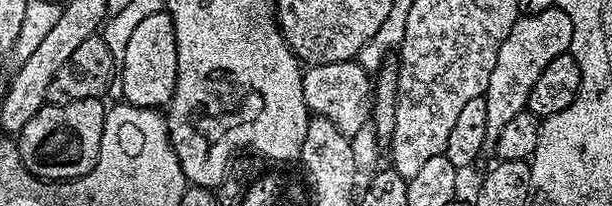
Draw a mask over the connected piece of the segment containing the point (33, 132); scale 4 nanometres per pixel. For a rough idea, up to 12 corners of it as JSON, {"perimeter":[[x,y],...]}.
{"perimeter":[[102,99],[46,103],[17,136],[41,180],[89,174]]}

